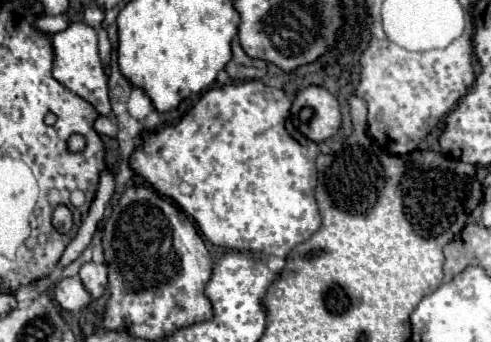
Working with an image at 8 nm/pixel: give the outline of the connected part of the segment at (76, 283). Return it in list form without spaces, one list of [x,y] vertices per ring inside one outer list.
[[[78,276],[64,278],[56,284],[54,288],[54,300],[64,308],[64,310],[84,310],[92,304],[90,292],[84,288],[82,280]]]

